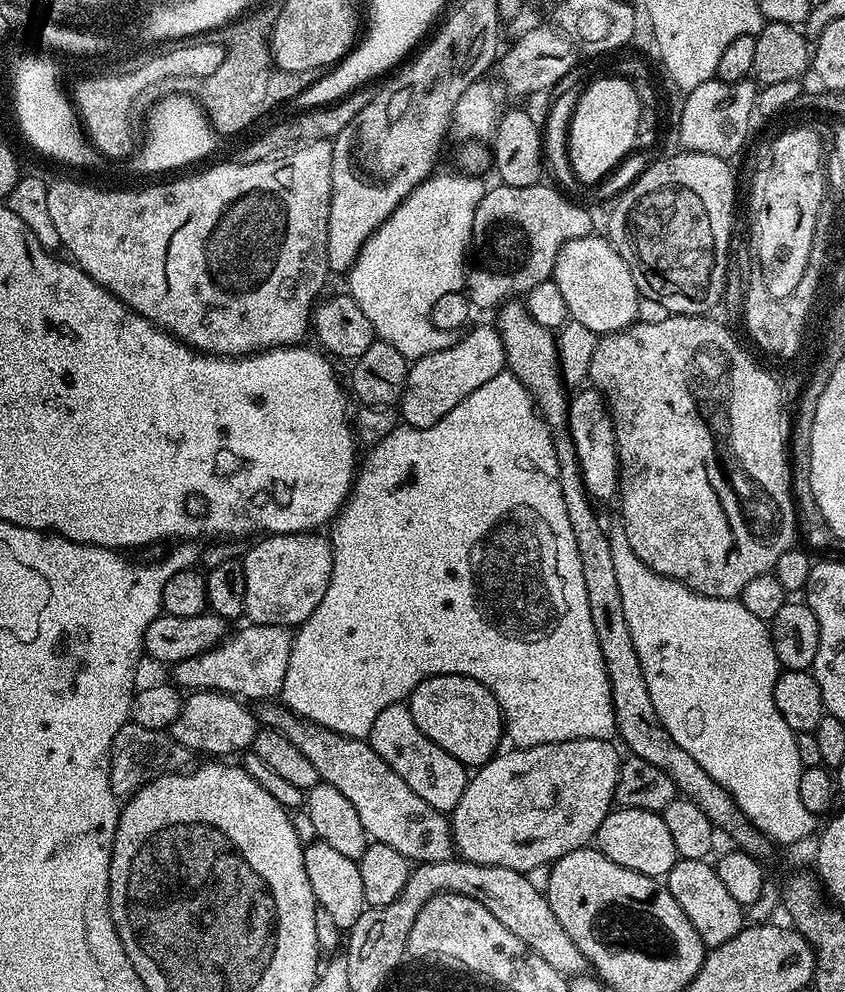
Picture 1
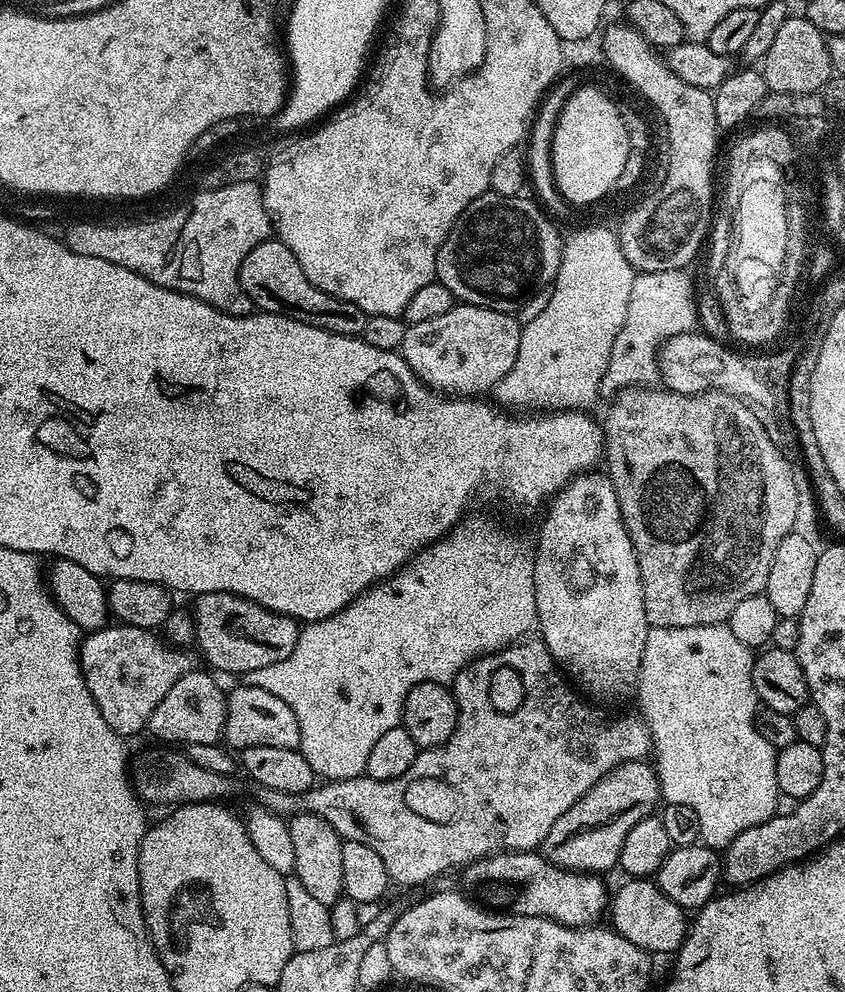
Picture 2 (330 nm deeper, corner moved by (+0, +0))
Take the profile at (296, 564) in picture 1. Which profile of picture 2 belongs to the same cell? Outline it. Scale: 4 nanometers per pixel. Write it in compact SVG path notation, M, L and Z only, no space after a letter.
M201 592L195 597L196 639L199 655L208 659L207 667L220 672L247 674L262 670L262 666L274 666L282 658L290 658L294 646L298 646L301 625L291 616L283 616L263 608L258 602L236 596L233 592Z

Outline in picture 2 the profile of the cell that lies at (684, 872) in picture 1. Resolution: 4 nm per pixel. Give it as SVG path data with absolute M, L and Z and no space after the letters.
M628 878L623 881L625 884L620 889L613 891L610 896L610 921L611 927L622 938L626 938L630 942L634 942L634 946L643 948L649 954L657 954L656 952L668 952L675 954L679 948L684 945L684 937L688 935L690 920L685 909L678 906L678 902L674 902L669 898L658 885L648 878Z

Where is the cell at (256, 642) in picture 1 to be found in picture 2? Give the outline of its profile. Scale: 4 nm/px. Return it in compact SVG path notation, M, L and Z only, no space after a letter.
M119 622L87 633L81 639L80 669L110 730L125 738L145 731L150 714L154 714L154 706L162 702L170 686L197 667L197 657L184 650L165 642L155 631Z

